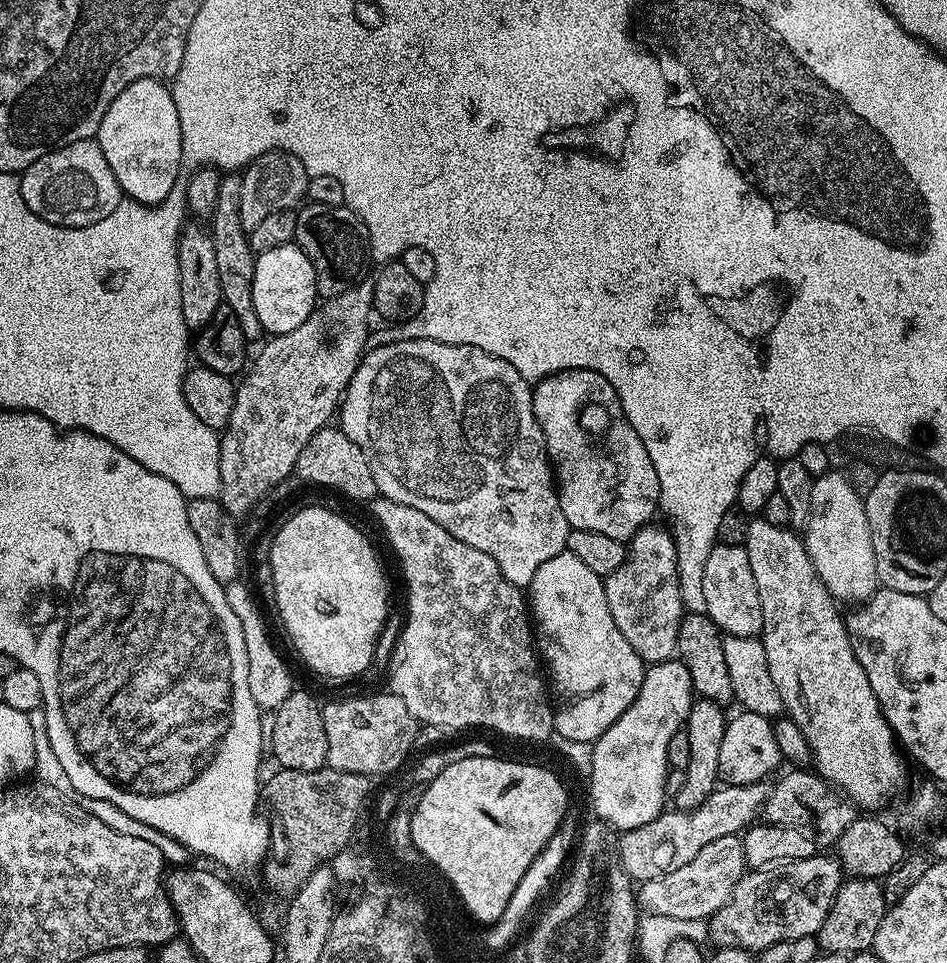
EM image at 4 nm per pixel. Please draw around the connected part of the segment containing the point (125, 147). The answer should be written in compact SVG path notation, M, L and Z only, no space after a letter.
M138 78L138 82L130 82L130 86L126 86L114 102L110 102L110 110L106 110L94 139L100 145L102 154L106 154L106 162L110 162L110 170L114 170L114 178L118 178L120 191L127 199L155 206L177 187L179 180L176 179L184 164L182 126L178 122L178 106L174 106L172 89L165 81Z

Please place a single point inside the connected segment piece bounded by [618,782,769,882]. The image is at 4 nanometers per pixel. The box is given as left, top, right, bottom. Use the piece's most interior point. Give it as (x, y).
(666, 843)

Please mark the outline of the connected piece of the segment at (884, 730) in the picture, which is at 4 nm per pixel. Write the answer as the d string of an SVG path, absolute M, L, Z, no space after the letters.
M762 518L749 519L746 538L742 547L750 558L750 570L754 574L754 582L758 586L758 602L762 606L762 618L764 619L762 639L766 650L766 666L770 666L770 678L774 678L774 686L778 686L783 711L800 727L808 747L812 750L812 764L815 771L823 776L825 780L835 785L843 795L847 796L856 805L857 809L864 810L867 804L872 808L882 807L884 800L898 795L908 784L908 768L904 765L906 756L896 737L892 734L892 727L886 722L878 698L874 698L874 690L870 690L870 678L866 678L866 670L862 670L862 662L858 662L858 658L854 654L852 643L848 637L848 626L845 617L842 612L840 616L839 610L836 609L839 608L837 601L833 600L824 583L818 578L818 574L814 570L814 562L810 562L808 551L804 548L803 539L791 527L774 526L774 522L766 522Z

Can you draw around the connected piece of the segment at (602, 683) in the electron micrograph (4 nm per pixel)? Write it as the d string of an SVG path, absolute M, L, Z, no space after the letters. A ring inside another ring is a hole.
M565 550L554 554L550 562L542 562L542 566L538 566L538 574L534 574L531 584L527 585L526 592L530 597L530 616L534 621L538 652L547 671L548 668L552 671L550 684L554 689L554 732L573 742L593 745L596 739L606 734L606 730L610 730L610 726L614 726L614 722L618 722L618 718L622 718L630 702L634 702L634 698L640 694L646 667L644 660L634 646L622 638L622 630L614 626L603 579L594 574L594 570L589 570L579 558L574 558L574 554Z

